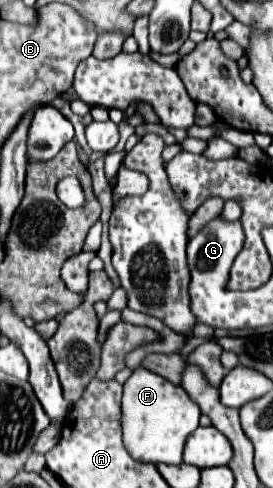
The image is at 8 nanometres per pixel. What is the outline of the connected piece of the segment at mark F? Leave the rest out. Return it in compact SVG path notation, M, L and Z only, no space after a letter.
M138 368L124 382L122 396L122 430L124 446L140 462L182 464L182 450L186 436L198 428L200 408L186 396L182 386L176 386L162 376Z

